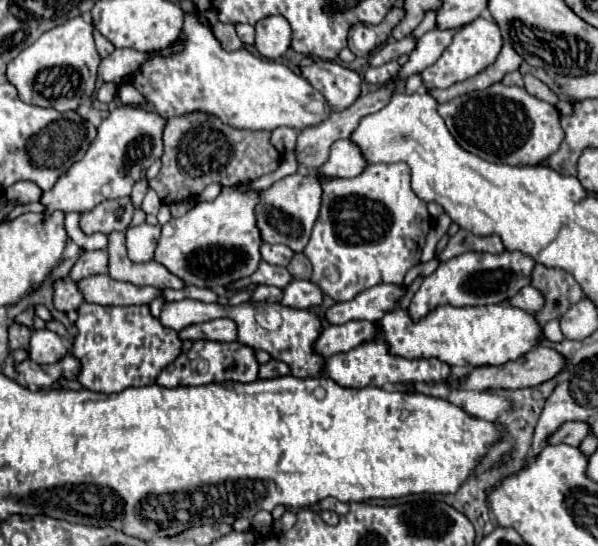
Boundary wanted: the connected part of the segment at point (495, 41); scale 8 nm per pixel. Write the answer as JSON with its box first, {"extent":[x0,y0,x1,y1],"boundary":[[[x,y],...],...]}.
{"extent":[422,18,502,90],"boundary":[[[476,18],[474,22],[462,26],[462,30],[454,34],[452,44],[438,58],[438,62],[422,72],[422,84],[426,90],[432,90],[432,88],[448,88],[456,82],[464,82],[480,74],[484,68],[488,68],[488,64],[492,64],[492,60],[496,60],[496,56],[500,54],[500,48],[502,48],[502,36],[500,36],[500,28],[496,28],[496,22],[486,18]]]}

